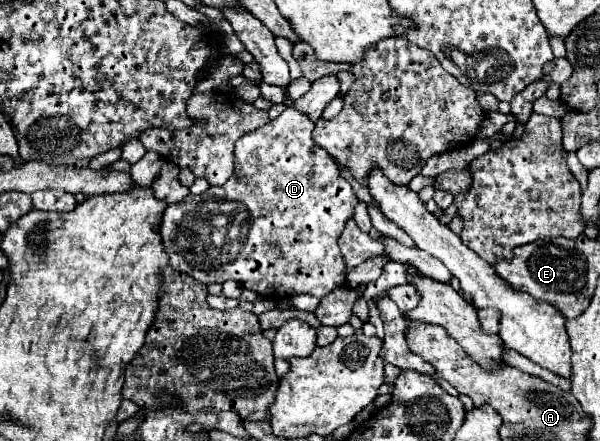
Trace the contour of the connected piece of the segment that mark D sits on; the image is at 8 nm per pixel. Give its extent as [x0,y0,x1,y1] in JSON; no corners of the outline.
[161,108,357,300]

